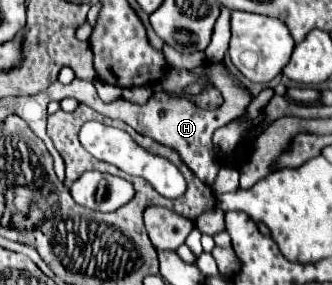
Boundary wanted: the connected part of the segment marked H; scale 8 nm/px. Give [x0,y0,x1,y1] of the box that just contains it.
[70,80,236,186]

